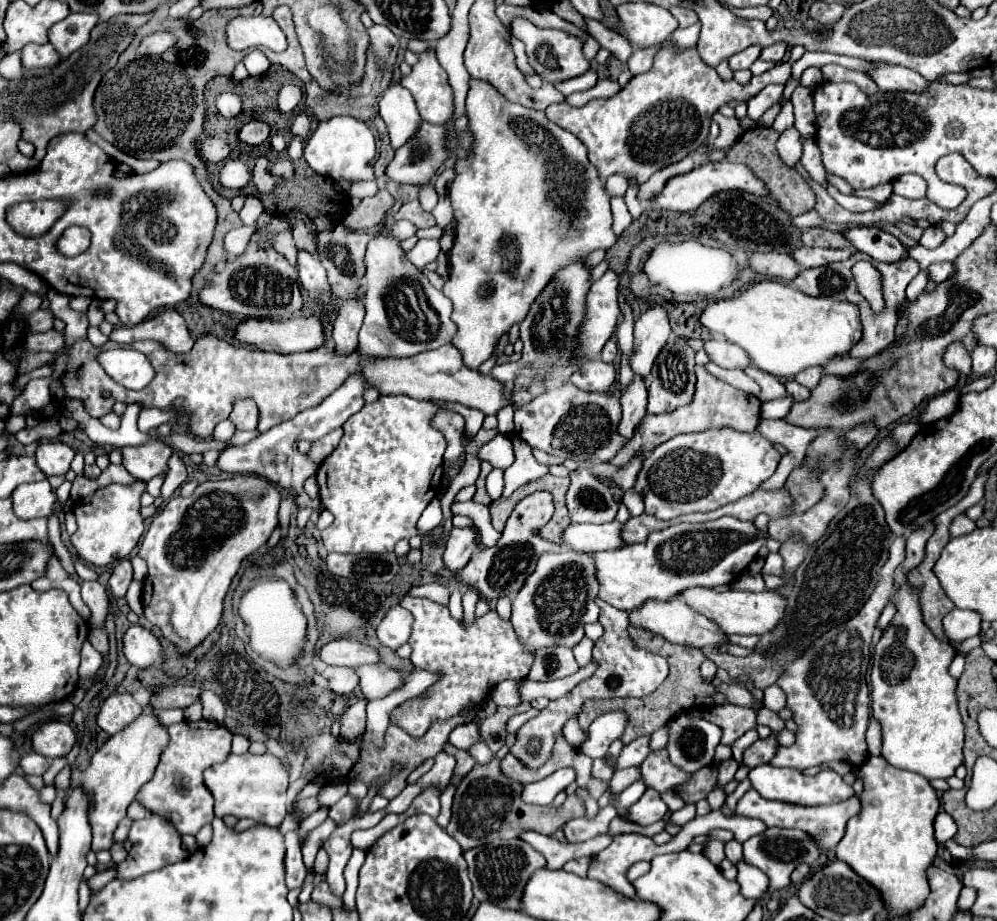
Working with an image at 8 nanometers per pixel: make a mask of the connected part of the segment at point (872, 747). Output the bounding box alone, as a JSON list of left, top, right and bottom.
[867,717,881,755]

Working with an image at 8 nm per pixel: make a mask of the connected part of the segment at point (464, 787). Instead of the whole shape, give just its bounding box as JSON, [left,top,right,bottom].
[447,757,585,851]

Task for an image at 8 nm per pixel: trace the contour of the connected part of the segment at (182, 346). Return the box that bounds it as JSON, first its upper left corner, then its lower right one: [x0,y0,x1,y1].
[111,309,193,353]

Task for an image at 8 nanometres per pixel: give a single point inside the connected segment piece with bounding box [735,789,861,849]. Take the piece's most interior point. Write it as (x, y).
(826, 823)

